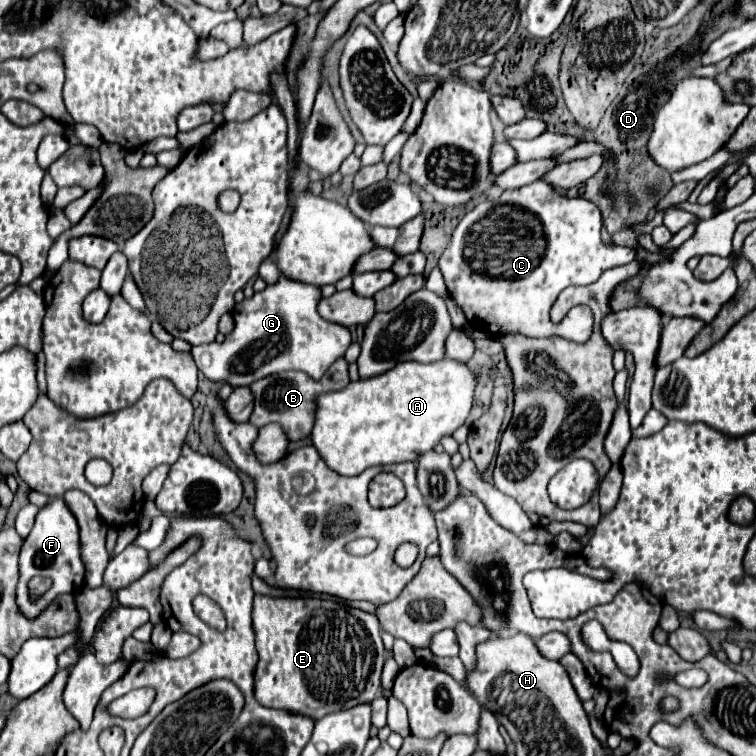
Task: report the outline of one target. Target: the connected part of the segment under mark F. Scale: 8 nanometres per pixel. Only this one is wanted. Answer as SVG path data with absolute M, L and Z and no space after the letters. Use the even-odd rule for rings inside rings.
M54 498L44 508L40 508L40 512L36 516L36 524L22 544L20 580L16 586L16 604L26 618L34 620L48 608L48 604L56 596L74 594L82 586L84 586L84 562L80 556L80 528L78 528L74 514L66 506L64 498ZM32 576L48 576L52 580L52 590L48 590L38 602L30 602L30 596L28 596L28 580Z

